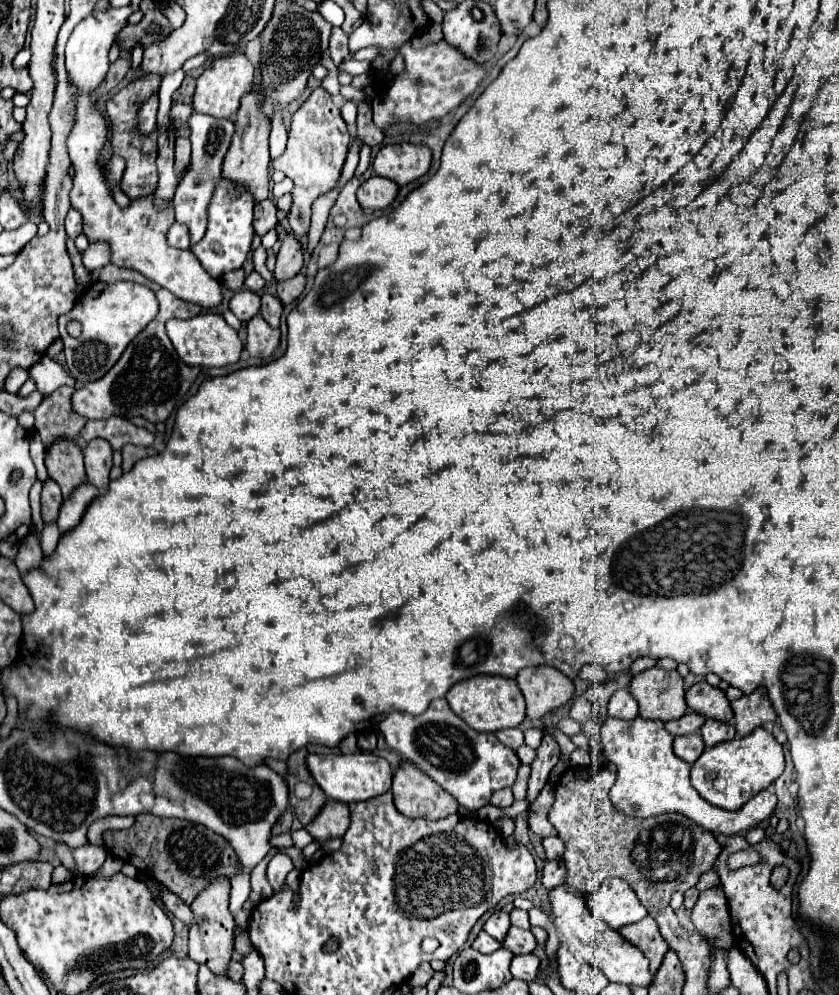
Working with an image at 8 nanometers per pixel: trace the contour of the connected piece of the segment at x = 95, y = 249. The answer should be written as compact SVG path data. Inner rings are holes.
M90 242L88 250L84 252L84 264L88 270L102 268L110 262L110 246L108 242Z

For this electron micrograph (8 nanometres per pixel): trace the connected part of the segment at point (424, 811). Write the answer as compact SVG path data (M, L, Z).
M400 762L392 780L394 806L408 818L440 820L458 810L458 802L412 762Z

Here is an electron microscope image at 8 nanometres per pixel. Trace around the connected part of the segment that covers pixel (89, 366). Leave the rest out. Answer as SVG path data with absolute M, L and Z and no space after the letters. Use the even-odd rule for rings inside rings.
M92 282L86 286L82 298L76 302L76 306L58 318L60 338L64 340L64 354L66 354L66 366L72 378L76 382L86 384L102 378L122 356L126 346L148 326L148 322L154 320L158 314L158 300L154 292L148 286L136 284L136 282ZM68 320L80 320L82 322L82 336L72 338L66 332Z

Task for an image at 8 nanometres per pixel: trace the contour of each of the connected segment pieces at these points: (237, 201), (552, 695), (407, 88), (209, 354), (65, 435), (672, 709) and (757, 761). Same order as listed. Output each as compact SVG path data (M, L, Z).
M220 176L220 180L214 186L214 194L212 194L212 200L208 206L206 234L198 244L194 244L194 254L210 276L218 278L218 276L222 276L230 270L236 270L244 264L244 260L250 252L252 238L254 238L252 218L254 218L252 194L246 188L242 188L240 184L234 184L228 178Z
M550 666L524 668L516 676L516 682L526 698L526 714L532 720L560 708L574 694L572 680Z
M408 40L398 54L404 56L404 72L400 72L394 82L372 102L374 122L382 130L400 122L426 126L434 120L442 120L448 112L458 108L464 98L474 94L486 76L484 64L472 62L446 40L428 44L424 48L412 48L412 42Z
M202 312L190 320L168 320L166 330L178 356L190 366L206 366L206 368L226 366L226 364L234 364L240 358L242 344L238 332L226 324L222 314Z
M60 386L56 392L44 398L44 402L34 412L36 432L40 434L46 448L50 448L56 440L74 440L82 426L86 424L74 410L70 410L70 394L74 388Z
M654 666L636 674L630 682L630 694L638 702L638 714L652 720L676 720L688 712L684 702L684 682L678 670Z
M756 728L744 738L734 738L706 748L704 754L692 764L692 786L712 806L724 810L742 808L752 796L768 788L784 772L784 750L776 738L764 728Z

